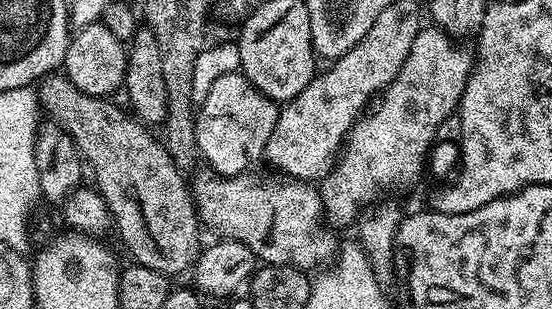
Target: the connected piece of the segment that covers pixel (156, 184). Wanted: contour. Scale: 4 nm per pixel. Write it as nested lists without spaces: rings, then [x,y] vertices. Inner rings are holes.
[[[51,75],[43,77],[40,84],[36,89],[38,95],[38,103],[43,114],[46,113],[51,122],[57,125],[67,133],[74,141],[74,146],[78,151],[81,160],[85,162],[90,169],[94,172],[94,181],[92,181],[93,188],[97,189],[99,195],[104,199],[104,203],[108,207],[112,218],[113,228],[118,228],[118,233],[122,236],[122,241],[126,244],[126,249],[131,253],[133,260],[137,264],[143,265],[144,267],[152,267],[152,271],[160,271],[167,275],[175,275],[174,273],[182,273],[191,268],[194,262],[197,261],[200,252],[200,244],[198,245],[198,229],[200,230],[200,220],[198,210],[194,208],[194,199],[192,196],[191,188],[188,186],[187,178],[182,172],[176,167],[176,163],[172,159],[172,155],[166,150],[165,144],[161,140],[158,141],[153,137],[151,130],[147,126],[143,125],[141,121],[135,119],[125,108],[121,109],[118,105],[113,105],[113,100],[103,99],[101,97],[93,97],[92,95],[84,95],[75,87],[73,83],[69,81],[64,75]]]

